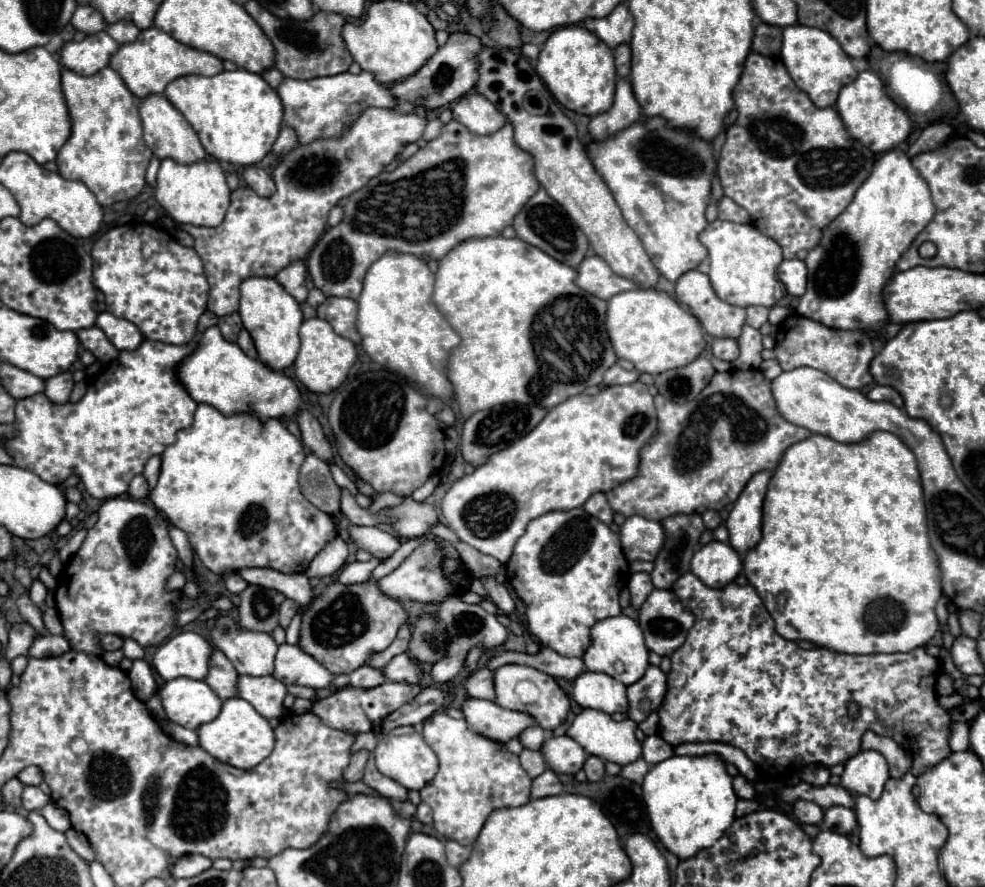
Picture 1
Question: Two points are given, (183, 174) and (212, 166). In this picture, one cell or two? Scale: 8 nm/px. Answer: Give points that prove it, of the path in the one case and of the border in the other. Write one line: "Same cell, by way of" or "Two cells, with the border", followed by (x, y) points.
Same cell, by way of (181, 179), (208, 176)

